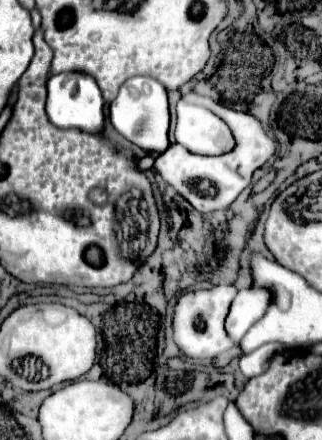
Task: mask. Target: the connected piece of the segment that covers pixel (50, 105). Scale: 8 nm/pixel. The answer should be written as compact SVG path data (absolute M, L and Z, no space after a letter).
M69 72L69 74L53 74L47 82L47 116L57 128L75 128L89 134L97 134L103 130L103 98L97 82L93 76L83 72Z

